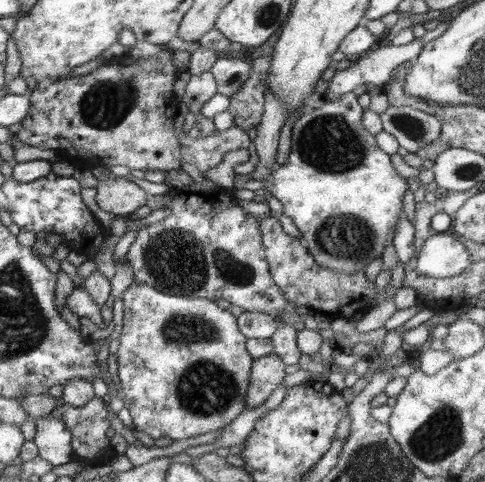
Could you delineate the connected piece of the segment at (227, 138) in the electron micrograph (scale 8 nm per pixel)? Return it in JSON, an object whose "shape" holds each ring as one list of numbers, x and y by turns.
{"shape":[[235,125,224,131,215,129,213,134,200,135,195,139,191,139,187,132,182,130,180,138,182,164,195,165,201,179,205,179,205,181,208,181,205,172,217,167,223,161,225,153,234,149,247,149,249,151,248,161,235,165,235,174,253,173,257,163,259,163,259,154,255,149,254,140,249,137,248,132]]}

